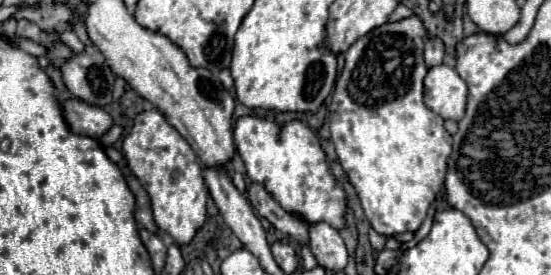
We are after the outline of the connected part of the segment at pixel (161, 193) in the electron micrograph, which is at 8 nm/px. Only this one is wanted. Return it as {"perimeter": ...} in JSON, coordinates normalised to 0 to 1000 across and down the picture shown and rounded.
{"perimeter":[[[267,400],[249,415],[234,495],[223,509],[223,560],[238,625],[270,705],[278,800],[289,836],[307,851],[325,895],[347,887],[358,836],[372,815],[372,735],[379,698],[368,662],[365,596],[358,596],[358,560],[339,509],[303,451],[289,400]]]}

